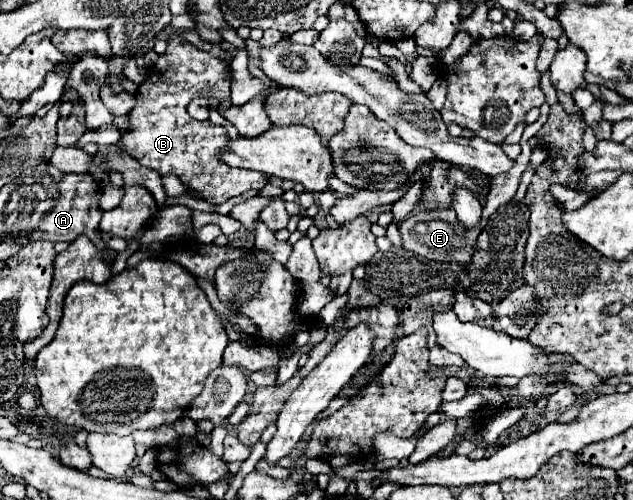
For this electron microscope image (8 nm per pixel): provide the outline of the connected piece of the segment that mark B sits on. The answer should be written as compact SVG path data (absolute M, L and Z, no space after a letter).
M173 37L167 45L167 53L159 55L157 69L149 73L149 79L135 93L135 107L129 113L129 127L119 139L119 145L141 165L155 169L157 173L173 173L187 189L193 189L201 199L221 205L223 201L243 195L245 191L261 191L269 177L248 169L233 169L219 161L219 153L227 149L229 135L223 126L209 121L195 121L187 113L187 105L195 97L229 97L227 79L223 79L223 63L211 53L195 49L185 39Z

